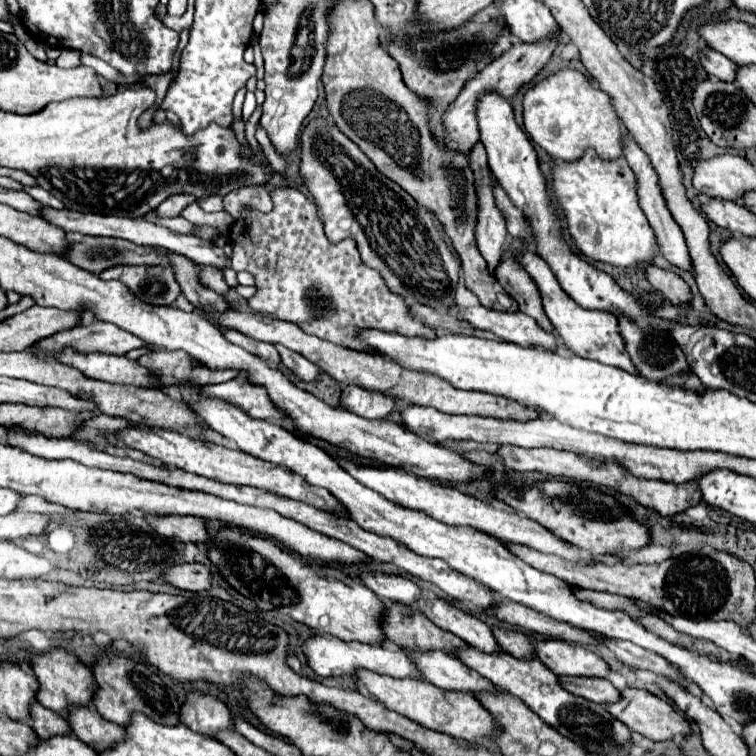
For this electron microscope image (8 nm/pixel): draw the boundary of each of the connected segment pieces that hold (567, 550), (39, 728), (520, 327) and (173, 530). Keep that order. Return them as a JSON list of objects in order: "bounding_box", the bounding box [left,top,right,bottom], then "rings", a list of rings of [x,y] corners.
[{"bounding_box":[331,452,589,560],"rings":[[[335,452],[331,454],[333,460],[337,460],[337,464],[347,470],[357,482],[361,482],[363,486],[369,486],[371,490],[379,492],[381,496],[385,496],[387,500],[391,502],[397,502],[401,506],[407,506],[407,508],[413,508],[413,510],[421,510],[421,512],[427,512],[429,516],[445,522],[445,524],[451,524],[451,526],[471,526],[479,532],[485,532],[489,536],[495,536],[497,540],[507,540],[507,542],[513,542],[513,544],[525,544],[537,552],[543,552],[543,554],[555,554],[555,556],[561,556],[561,558],[569,558],[569,560],[589,560],[585,556],[585,552],[569,542],[561,542],[557,536],[553,536],[547,528],[543,528],[541,524],[529,520],[529,518],[521,518],[521,514],[513,512],[513,510],[505,510],[505,508],[493,508],[493,504],[485,502],[485,500],[479,500],[475,496],[469,496],[469,494],[463,494],[459,492],[457,488],[453,486],[445,486],[441,482],[433,482],[433,480],[427,480],[427,478],[421,478],[421,476],[415,476],[415,474],[409,474],[405,470],[399,470],[399,468],[375,468],[375,466],[365,466],[365,464],[357,464],[357,462],[351,462],[347,458],[341,458],[337,456]]]},{"bounding_box":[31,702,71,738],"rings":[[[31,702],[31,728],[39,738],[49,738],[55,734],[71,734],[67,720],[53,710],[47,710],[39,702]]]},{"bounding_box":[459,306,557,350],"rings":[[[485,306],[477,308],[459,308],[459,314],[463,320],[473,324],[479,330],[489,330],[495,336],[515,342],[519,346],[539,346],[545,350],[551,350],[557,340],[553,334],[545,332],[543,328],[533,322],[533,318],[525,316],[523,312],[497,312],[497,310],[485,310]]]},{"bounding_box":[147,514,207,544],"rings":[[[167,514],[165,518],[147,518],[147,520],[149,524],[153,524],[153,530],[157,530],[165,538],[173,538],[179,542],[195,542],[195,544],[207,542],[207,530],[203,522],[193,516]]]}]

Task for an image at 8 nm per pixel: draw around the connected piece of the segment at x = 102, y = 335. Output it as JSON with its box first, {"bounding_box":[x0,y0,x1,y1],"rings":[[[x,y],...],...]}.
{"bounding_box":[34,322,147,354],"rings":[[[93,322],[93,326],[83,326],[44,338],[34,344],[35,350],[60,352],[61,348],[72,347],[78,352],[89,354],[99,350],[103,354],[127,354],[129,350],[147,346],[135,334],[129,334],[109,322]]]}

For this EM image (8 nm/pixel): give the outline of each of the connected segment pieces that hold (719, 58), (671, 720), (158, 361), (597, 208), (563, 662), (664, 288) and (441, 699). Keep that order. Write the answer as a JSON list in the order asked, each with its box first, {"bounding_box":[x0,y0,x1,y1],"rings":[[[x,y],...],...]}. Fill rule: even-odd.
[{"bounding_box":[701,48,737,82],"rings":[[[711,48],[701,50],[701,66],[705,66],[705,72],[717,80],[723,80],[723,82],[735,80],[737,64],[733,64],[729,58],[725,58],[723,54],[719,54]]]},{"bounding_box":[605,688,691,740],"rings":[[[625,688],[621,690],[621,698],[619,702],[613,704],[605,704],[605,708],[609,710],[609,714],[613,714],[613,718],[617,718],[619,722],[623,722],[629,730],[643,734],[649,740],[673,740],[675,736],[689,736],[691,728],[689,722],[677,714],[665,700],[657,698],[655,694],[647,692],[647,690],[639,690],[639,688]]]},{"bounding_box":[139,350,239,386],"rings":[[[153,350],[139,358],[139,362],[153,370],[165,386],[173,386],[181,380],[193,380],[199,384],[219,384],[239,376],[239,370],[207,370],[207,366],[195,366],[195,362],[183,350]]]},{"bounding_box":[551,148,657,266],"rings":[[[587,148],[583,158],[567,164],[557,162],[553,166],[551,192],[559,204],[569,236],[587,258],[613,266],[645,266],[655,258],[657,240],[639,208],[635,174],[625,158],[603,160],[593,148]]]},{"bounding_box":[535,640,609,678],"rings":[[[561,640],[535,642],[535,656],[557,676],[605,678],[609,674],[609,666],[595,652]]]},{"bounding_box":[645,264,689,304],"rings":[[[655,264],[645,266],[645,278],[651,286],[655,286],[659,292],[663,292],[665,298],[669,298],[673,304],[685,304],[689,300],[689,286],[671,270],[661,270]]]},{"bounding_box":[355,670,499,742],"rings":[[[361,670],[361,674],[355,674],[355,680],[367,688],[371,698],[429,730],[437,730],[453,738],[463,738],[467,742],[475,742],[477,736],[491,738],[499,732],[491,714],[477,702],[473,694],[453,694],[453,690],[441,690],[423,678],[389,678],[373,674],[369,670]]]}]

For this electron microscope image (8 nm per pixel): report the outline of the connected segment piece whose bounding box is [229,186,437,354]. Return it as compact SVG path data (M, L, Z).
M289 186L273 188L269 194L273 200L273 210L269 214L251 212L249 208L245 208L243 214L233 222L229 230L229 244L233 248L231 268L235 272L247 270L255 278L257 292L249 298L249 306L253 308L253 312L269 314L285 322L295 322L307 334L313 334L317 338L329 340L339 346L347 346L351 350L369 352L369 354L373 354L373 350L365 350L365 346L357 342L357 330L363 328L389 330L389 332L421 336L421 338L433 338L433 334L437 334L437 330L425 326L421 320L411 316L405 298L393 294L385 286L385 280L381 280L381 274L377 270L361 262L359 250L353 240L345 238L339 244L327 240L315 202L311 202L297 188L289 188Z

